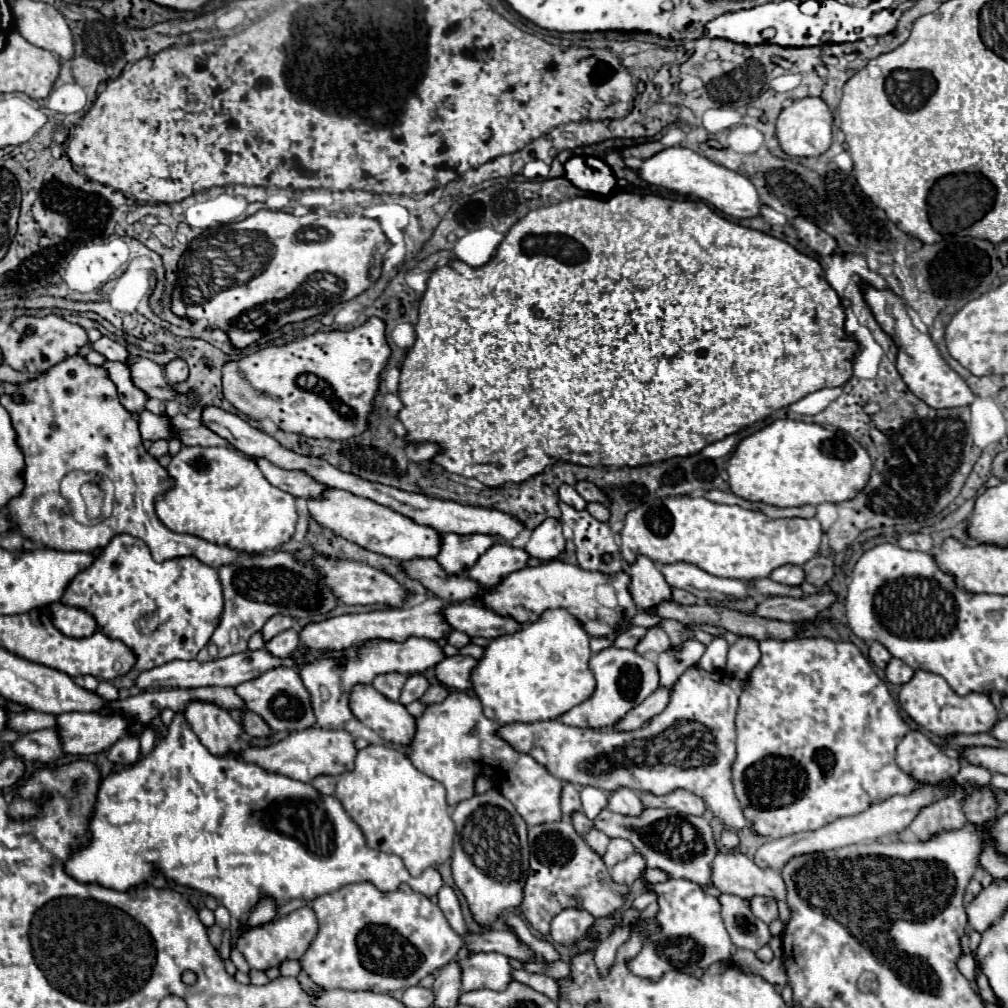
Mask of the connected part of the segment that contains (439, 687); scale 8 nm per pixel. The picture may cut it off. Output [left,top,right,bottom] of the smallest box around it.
[420,684,450,706]

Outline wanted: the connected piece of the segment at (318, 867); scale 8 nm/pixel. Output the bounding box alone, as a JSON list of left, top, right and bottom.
[66,714,444,944]

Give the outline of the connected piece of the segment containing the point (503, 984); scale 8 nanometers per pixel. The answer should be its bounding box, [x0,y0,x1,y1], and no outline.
[460,952,514,992]

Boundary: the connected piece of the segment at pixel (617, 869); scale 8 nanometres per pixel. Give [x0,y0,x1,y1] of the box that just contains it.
[610,850,648,886]

